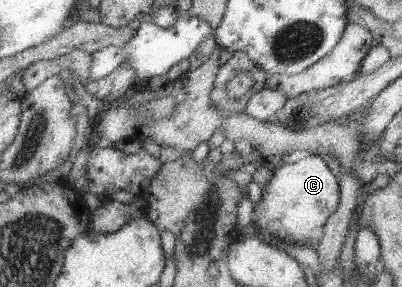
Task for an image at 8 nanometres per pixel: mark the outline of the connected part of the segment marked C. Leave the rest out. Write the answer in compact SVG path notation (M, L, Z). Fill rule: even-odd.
M306 155L300 161L284 163L277 168L272 161L272 177L264 185L260 203L254 203L251 229L257 231L256 237L268 245L277 240L284 243L305 245L315 248L315 241L309 237L312 230L323 228L338 209L340 187L334 173L328 168L325 157Z

